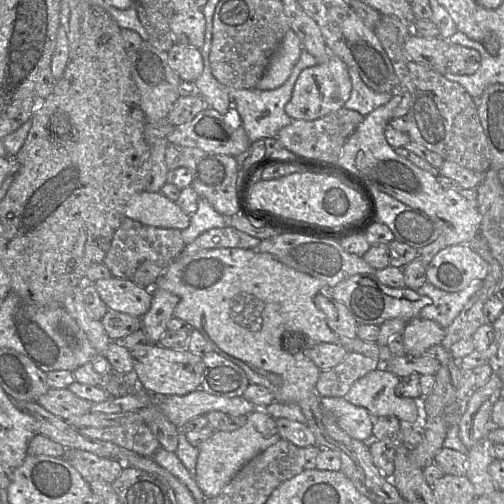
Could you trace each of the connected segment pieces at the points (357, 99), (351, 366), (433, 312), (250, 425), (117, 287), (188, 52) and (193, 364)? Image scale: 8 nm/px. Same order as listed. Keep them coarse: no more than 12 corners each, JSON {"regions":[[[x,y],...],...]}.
{"regions":[[[348,67],[352,90],[344,105],[366,116],[391,99],[392,93],[370,89]],[[348,351],[340,364],[321,371],[320,397],[345,397],[381,358]],[[427,281],[416,292],[432,303],[419,317],[447,329],[481,285],[446,292]],[[256,409],[245,425],[198,446],[195,480],[218,496],[245,464],[281,437]],[[132,279],[94,282],[108,310],[143,317],[152,290]],[[175,43],[167,53],[181,81],[194,83],[204,62],[199,49]],[[160,344],[131,356],[139,389],[155,397],[201,387],[201,356]]]}

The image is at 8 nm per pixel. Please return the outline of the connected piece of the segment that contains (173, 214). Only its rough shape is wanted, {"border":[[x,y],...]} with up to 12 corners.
{"border":[[144,190],[124,216],[142,224],[184,230],[190,216],[161,192]]}

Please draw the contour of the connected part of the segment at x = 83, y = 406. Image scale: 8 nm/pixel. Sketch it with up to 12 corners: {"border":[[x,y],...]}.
{"border":[[50,388],[37,401],[66,420],[93,411],[94,403],[68,388]]}

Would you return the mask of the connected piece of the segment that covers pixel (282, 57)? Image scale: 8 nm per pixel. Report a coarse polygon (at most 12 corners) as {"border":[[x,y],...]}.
{"border":[[290,29],[255,88],[273,90],[292,73],[303,46]]}

